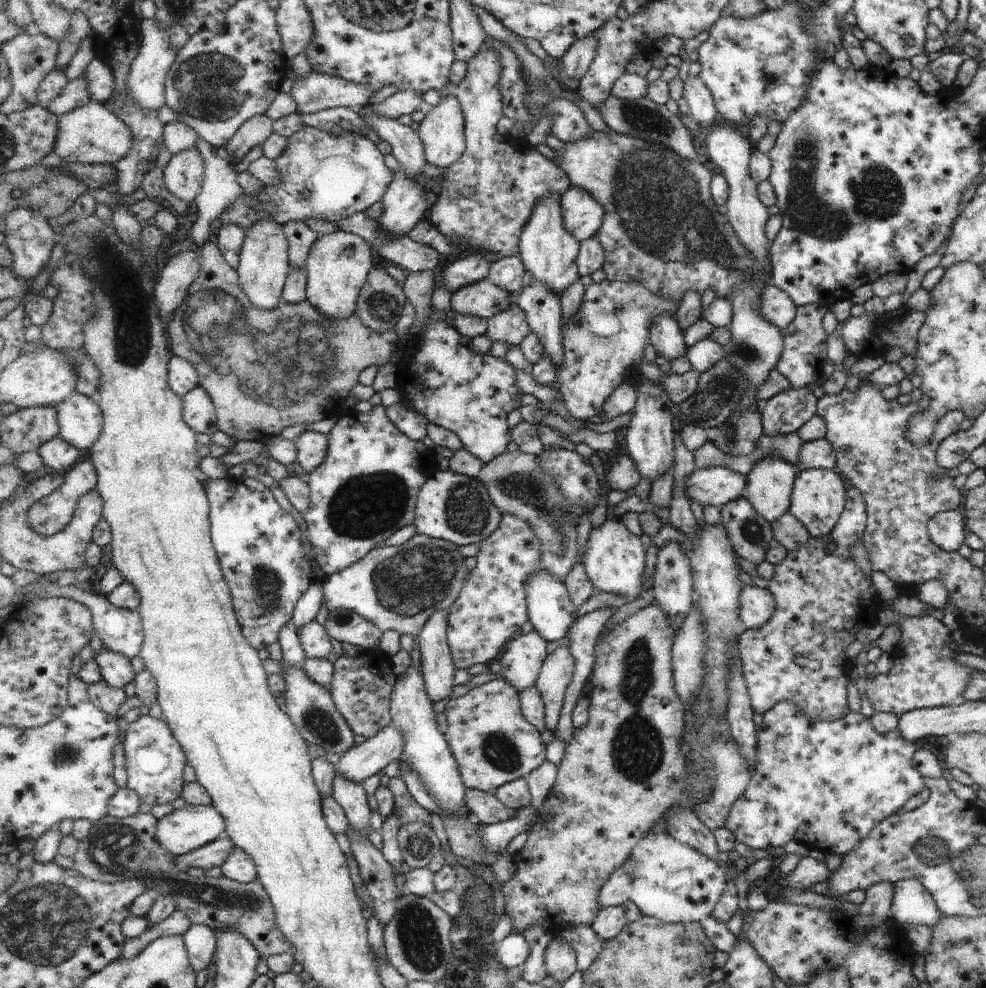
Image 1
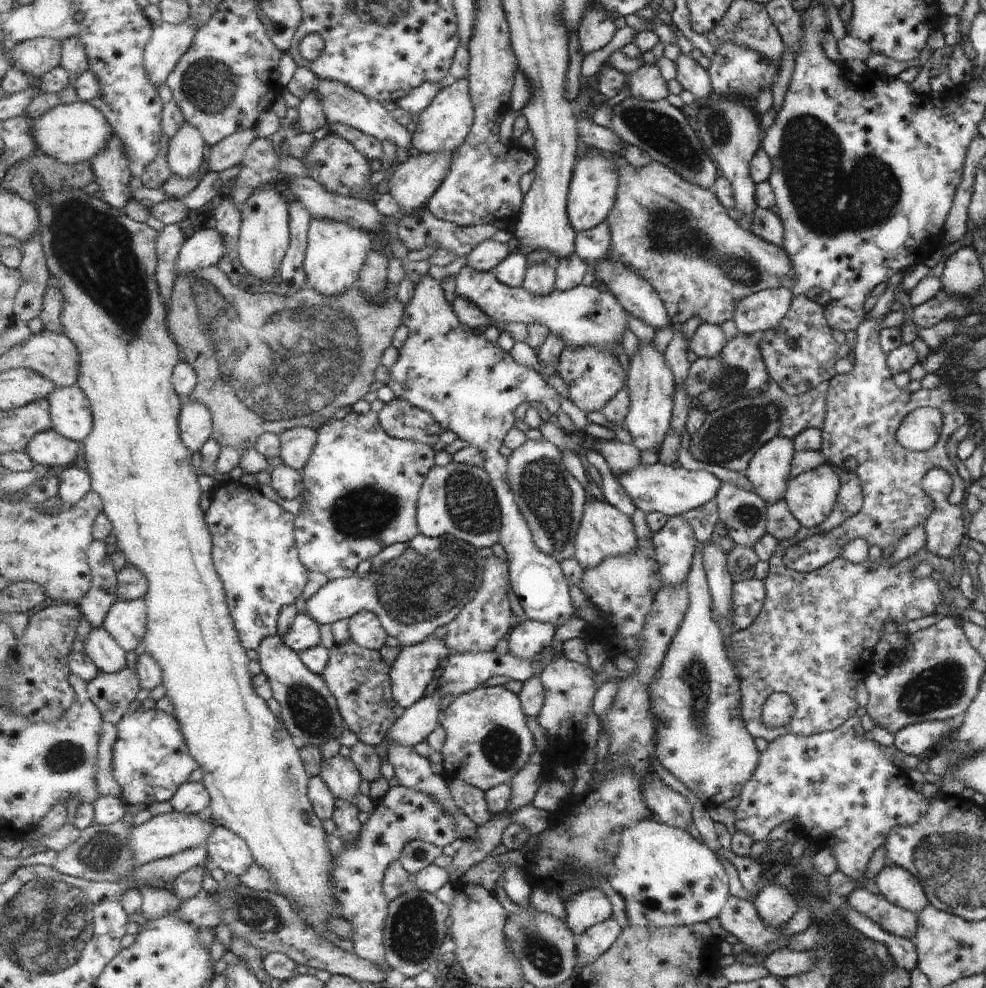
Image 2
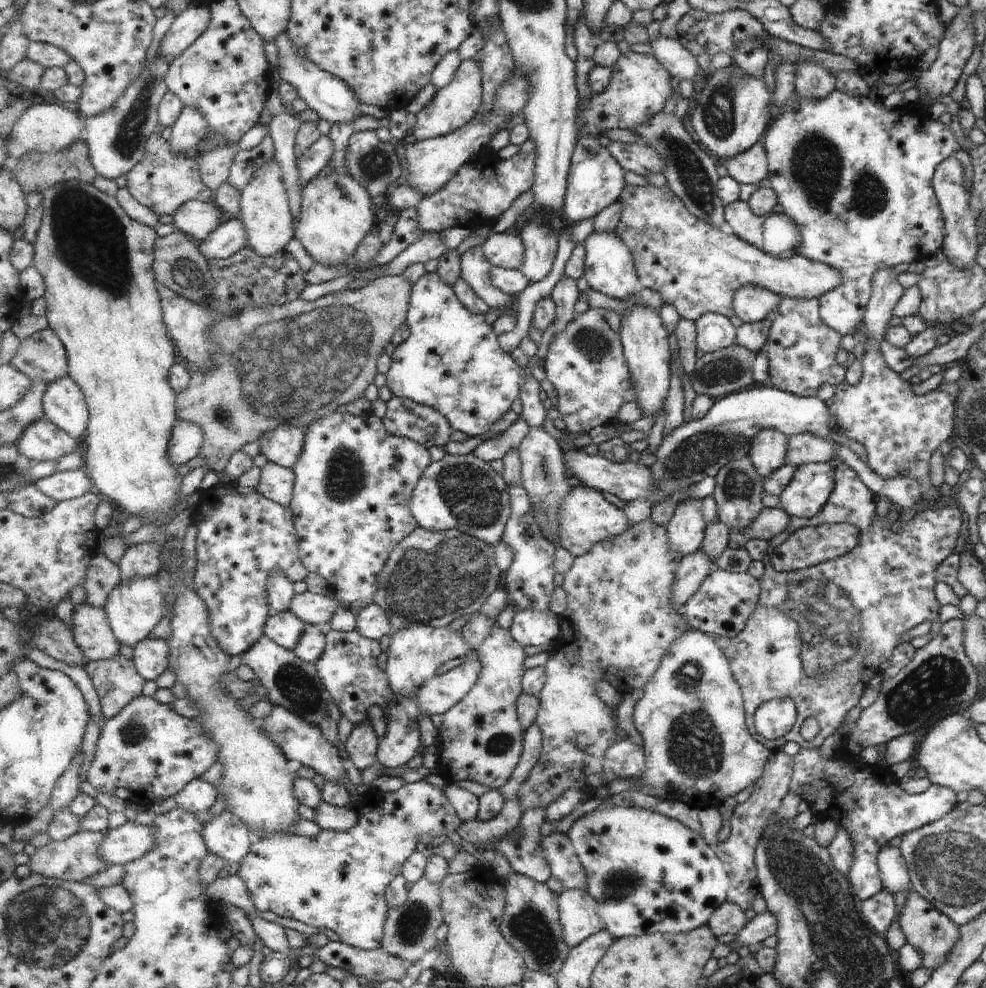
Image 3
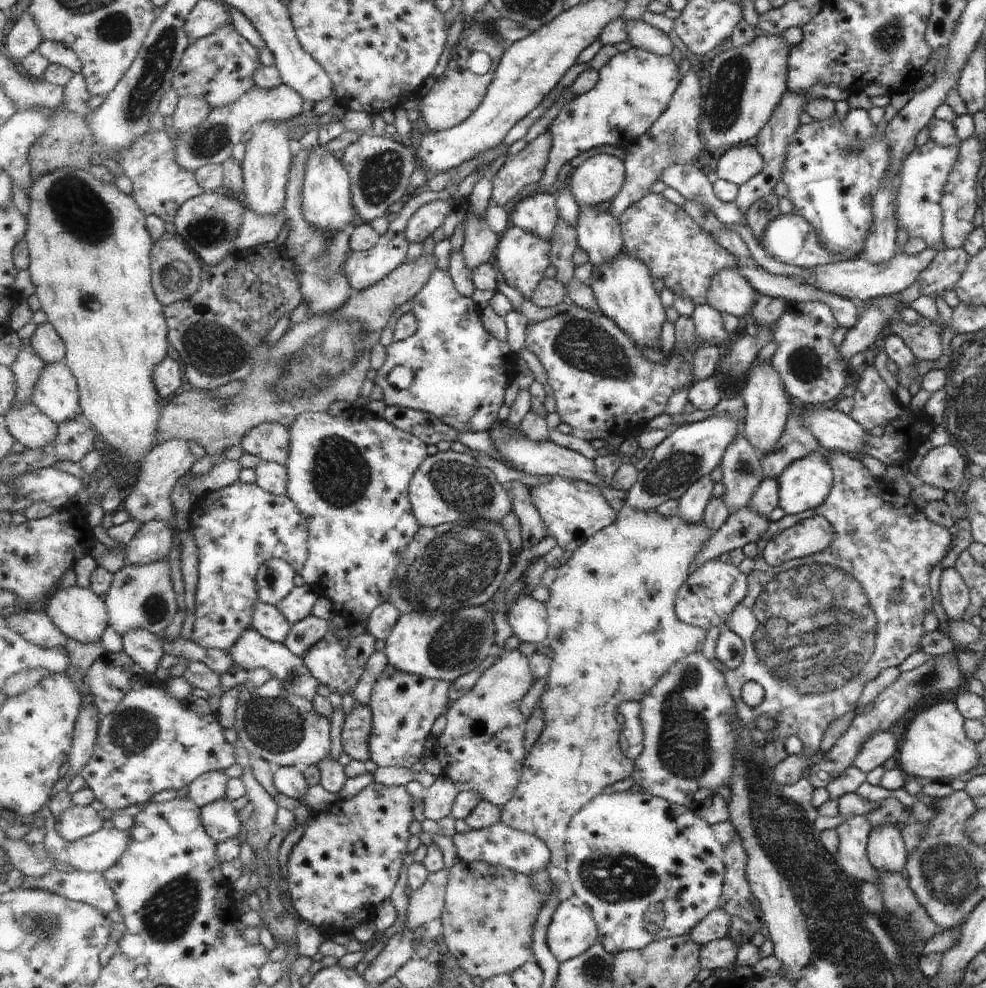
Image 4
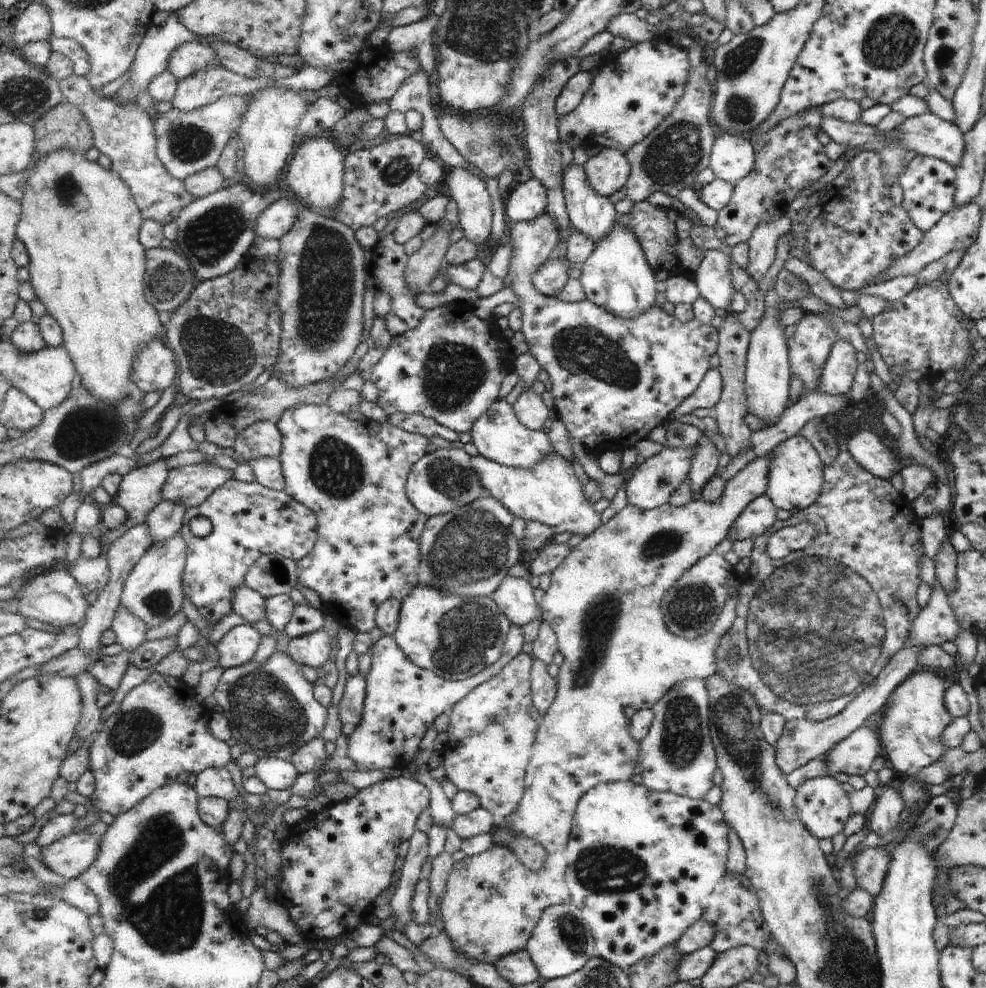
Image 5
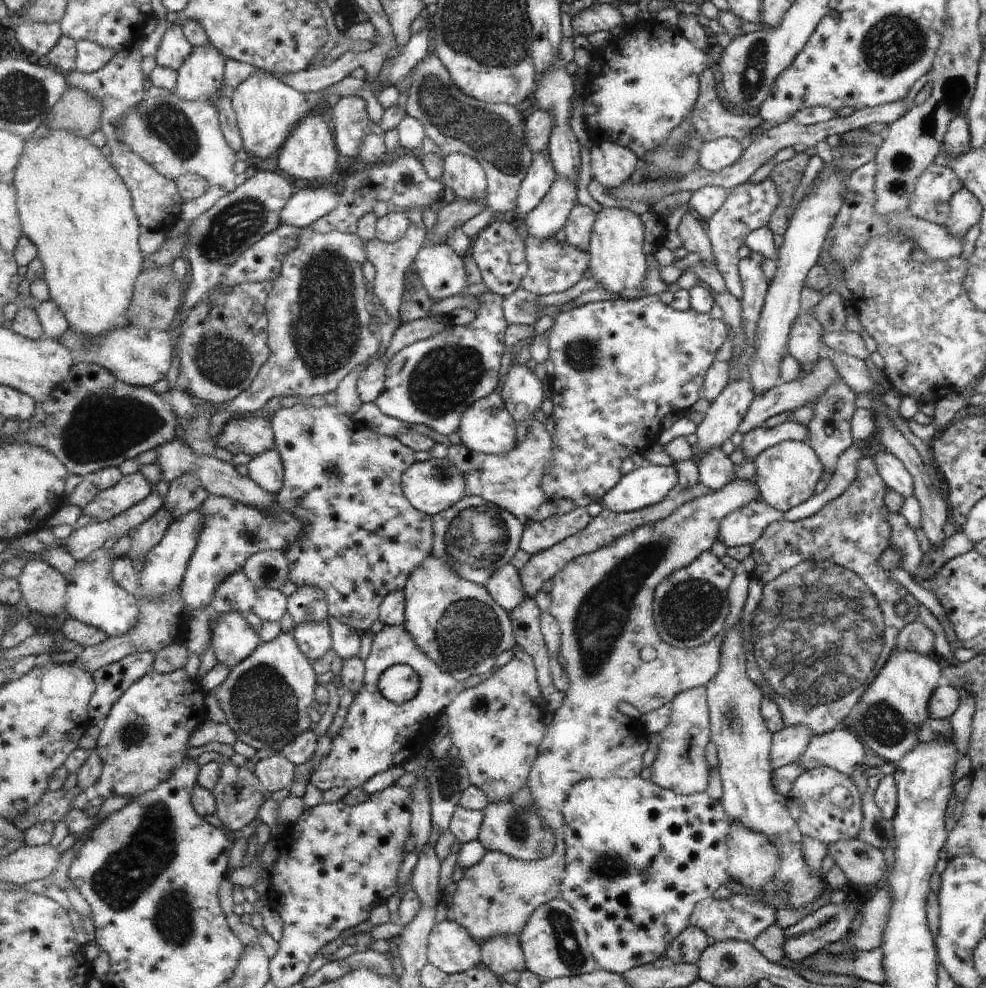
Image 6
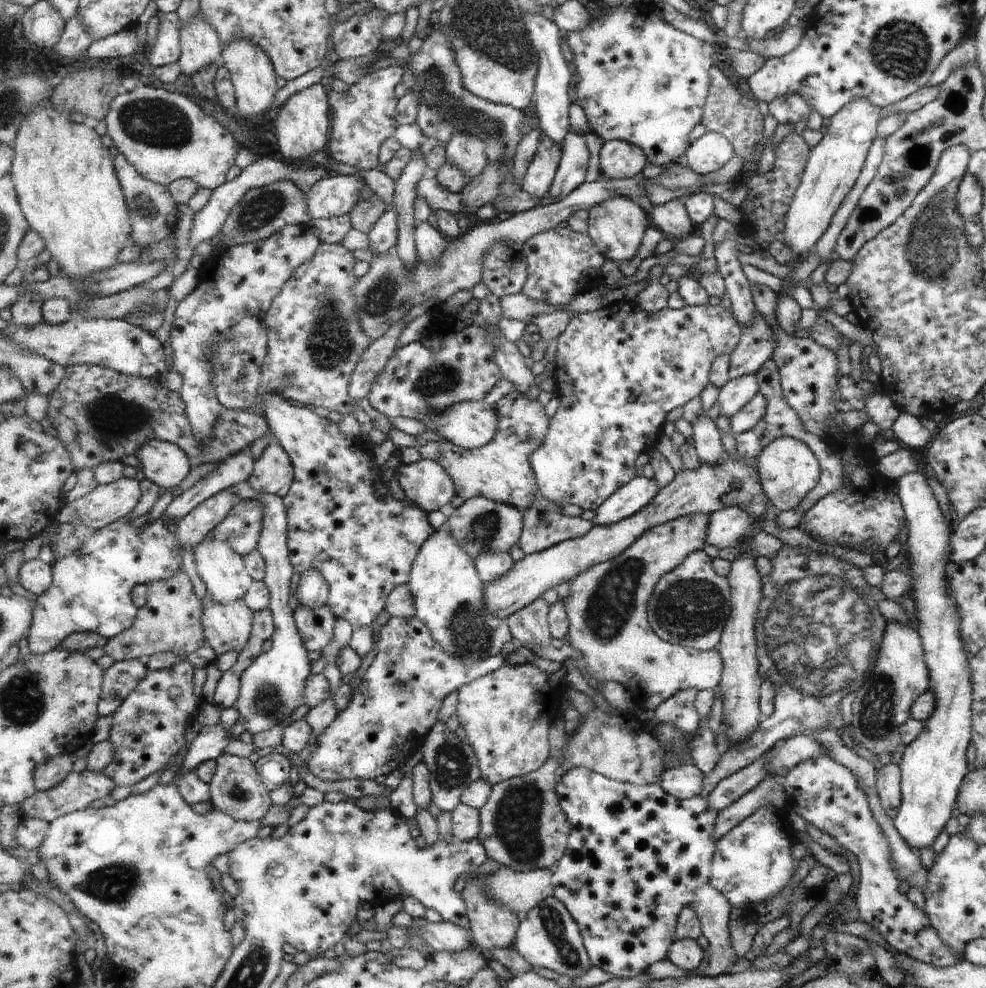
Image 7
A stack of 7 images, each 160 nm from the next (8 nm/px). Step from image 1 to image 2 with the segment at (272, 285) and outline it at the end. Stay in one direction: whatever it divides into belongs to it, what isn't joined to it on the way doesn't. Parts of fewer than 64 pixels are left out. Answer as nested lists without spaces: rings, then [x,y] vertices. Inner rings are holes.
[[[273,190],[255,192],[242,211],[240,229],[239,260],[255,278],[267,282],[280,274],[283,260],[290,248],[290,212],[286,198]]]

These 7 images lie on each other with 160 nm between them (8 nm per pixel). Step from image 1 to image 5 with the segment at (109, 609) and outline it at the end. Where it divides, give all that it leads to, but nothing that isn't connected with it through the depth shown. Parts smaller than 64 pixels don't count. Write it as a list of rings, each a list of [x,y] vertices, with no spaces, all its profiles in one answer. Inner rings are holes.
[[[181,532],[163,542],[155,543],[124,582],[122,606],[127,607],[150,627],[161,626],[163,622],[173,618],[177,612],[181,612],[185,600],[183,575],[187,559],[188,546]]]

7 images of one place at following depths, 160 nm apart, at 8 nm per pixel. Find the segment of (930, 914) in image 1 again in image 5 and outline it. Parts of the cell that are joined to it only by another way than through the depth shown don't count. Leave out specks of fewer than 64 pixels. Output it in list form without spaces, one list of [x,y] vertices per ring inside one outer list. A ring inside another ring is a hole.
[[[885,785],[876,792],[871,812],[866,813],[869,828],[879,836],[891,832],[897,822],[904,804],[893,785]]]

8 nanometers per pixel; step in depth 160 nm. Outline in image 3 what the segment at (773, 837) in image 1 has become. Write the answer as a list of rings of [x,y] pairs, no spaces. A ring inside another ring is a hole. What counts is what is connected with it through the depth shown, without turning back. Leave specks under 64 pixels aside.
[[[807,748],[800,749],[797,754],[791,757],[791,760],[793,760],[793,764],[791,764],[791,776],[789,776],[787,792],[798,796],[801,801],[807,804],[809,809],[813,809],[815,818],[835,822],[837,828],[843,828],[853,842],[851,867],[845,878],[846,881],[850,882],[851,894],[857,902],[873,896],[882,889],[876,860],[877,854],[883,846],[896,836],[901,837],[938,820],[956,806],[956,794],[951,790],[938,785],[930,785],[921,794],[907,794],[900,788],[898,779],[887,767],[867,765],[862,759],[852,754],[849,760],[839,759],[834,755],[822,758],[819,748]]]

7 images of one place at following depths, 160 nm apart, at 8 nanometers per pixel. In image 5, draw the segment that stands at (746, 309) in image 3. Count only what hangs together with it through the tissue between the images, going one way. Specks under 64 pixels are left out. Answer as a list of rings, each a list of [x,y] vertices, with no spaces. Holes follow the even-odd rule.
[[[705,249],[693,280],[699,290],[699,296],[706,298],[721,315],[729,312],[730,300],[736,293],[731,284],[729,258],[718,249]]]

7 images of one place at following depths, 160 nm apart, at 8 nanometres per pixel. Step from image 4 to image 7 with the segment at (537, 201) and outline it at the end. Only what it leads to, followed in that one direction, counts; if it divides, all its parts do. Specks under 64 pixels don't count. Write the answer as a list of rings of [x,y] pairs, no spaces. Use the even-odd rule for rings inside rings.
[[[543,132],[539,150],[529,165],[523,190],[540,199],[547,197],[554,185],[554,178],[561,161],[562,146]]]

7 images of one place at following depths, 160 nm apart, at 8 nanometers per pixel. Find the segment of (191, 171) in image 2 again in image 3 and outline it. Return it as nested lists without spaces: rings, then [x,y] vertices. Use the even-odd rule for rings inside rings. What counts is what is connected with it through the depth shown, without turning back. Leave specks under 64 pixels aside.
[[[185,106],[171,128],[169,142],[172,151],[176,155],[197,156],[198,148],[209,132],[207,118],[199,110]]]

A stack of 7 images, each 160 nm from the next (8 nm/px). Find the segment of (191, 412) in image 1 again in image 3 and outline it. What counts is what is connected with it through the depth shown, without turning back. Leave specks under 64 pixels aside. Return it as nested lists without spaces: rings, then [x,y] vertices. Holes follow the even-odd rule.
[[[178,422],[171,436],[171,446],[167,450],[167,454],[171,456],[169,460],[175,466],[183,466],[187,462],[191,462],[193,458],[201,456],[205,435],[200,426],[193,422]]]

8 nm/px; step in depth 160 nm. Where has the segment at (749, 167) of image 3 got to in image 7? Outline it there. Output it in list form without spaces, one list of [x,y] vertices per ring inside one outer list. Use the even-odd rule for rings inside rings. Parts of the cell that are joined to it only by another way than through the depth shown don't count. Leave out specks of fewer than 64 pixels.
[[[706,132],[686,152],[686,164],[700,175],[721,170],[736,152],[731,141],[722,134]]]

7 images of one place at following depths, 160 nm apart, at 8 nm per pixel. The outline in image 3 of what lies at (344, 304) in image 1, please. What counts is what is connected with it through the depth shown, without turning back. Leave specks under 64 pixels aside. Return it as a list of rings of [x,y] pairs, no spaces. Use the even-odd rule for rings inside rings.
[[[328,169],[308,182],[302,194],[302,215],[296,225],[295,238],[299,239],[306,251],[314,256],[320,263],[329,266],[346,265],[348,258],[355,256],[363,239],[372,231],[376,230],[381,213],[373,208],[372,198],[365,186],[347,173],[340,173]]]

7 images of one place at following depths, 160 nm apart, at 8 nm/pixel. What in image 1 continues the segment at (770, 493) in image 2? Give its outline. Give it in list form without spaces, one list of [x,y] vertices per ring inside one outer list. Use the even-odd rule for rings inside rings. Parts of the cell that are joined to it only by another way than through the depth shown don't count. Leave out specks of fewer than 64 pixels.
[[[767,454],[759,458],[748,475],[745,498],[767,524],[775,523],[790,507],[797,469],[779,456]]]

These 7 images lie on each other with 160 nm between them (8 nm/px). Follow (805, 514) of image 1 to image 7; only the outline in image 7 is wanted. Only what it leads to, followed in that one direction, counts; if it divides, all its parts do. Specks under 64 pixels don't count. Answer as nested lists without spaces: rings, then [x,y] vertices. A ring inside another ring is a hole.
[[[782,436],[773,439],[758,454],[756,464],[764,495],[776,512],[794,509],[821,477],[817,456],[798,438]]]

